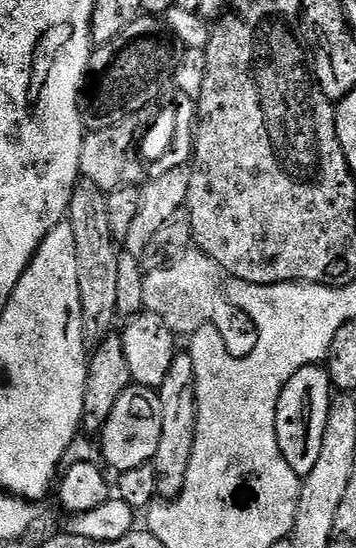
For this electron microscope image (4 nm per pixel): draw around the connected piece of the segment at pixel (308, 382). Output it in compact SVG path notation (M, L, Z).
M321 364L304 366L302 370L295 372L295 376L291 376L291 380L287 380L285 387L281 389L275 416L279 452L283 460L287 460L291 472L295 472L302 480L319 461L319 451L323 449L323 428L327 428L330 401L329 371Z

